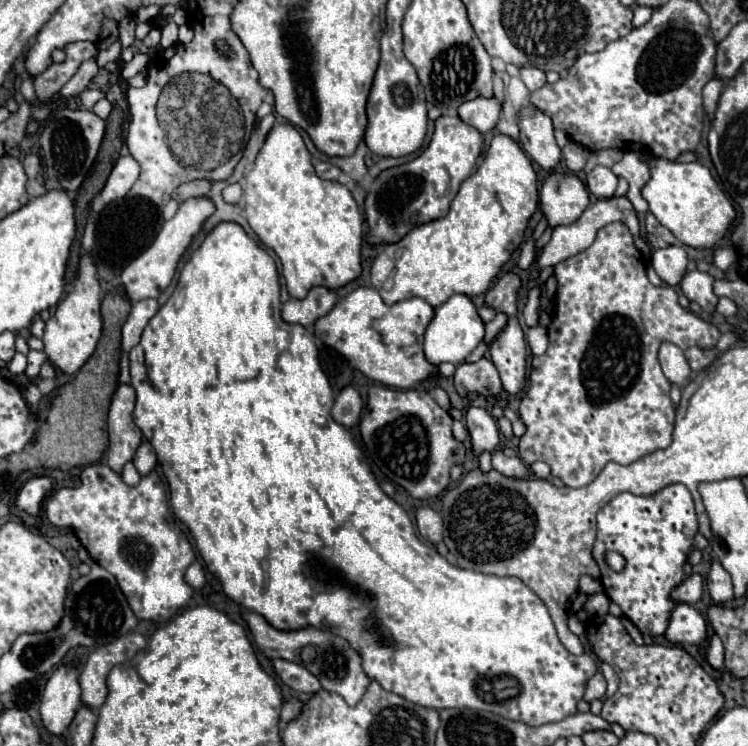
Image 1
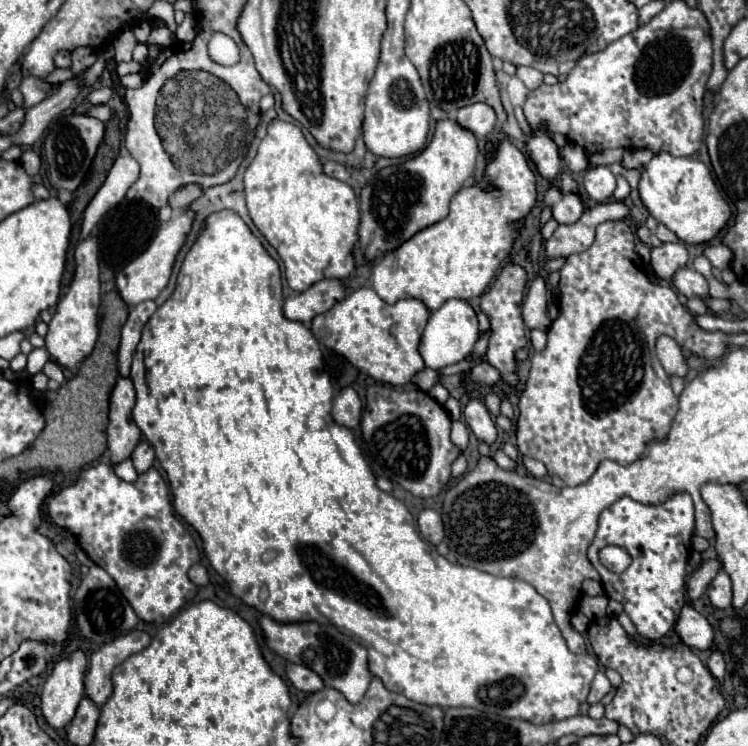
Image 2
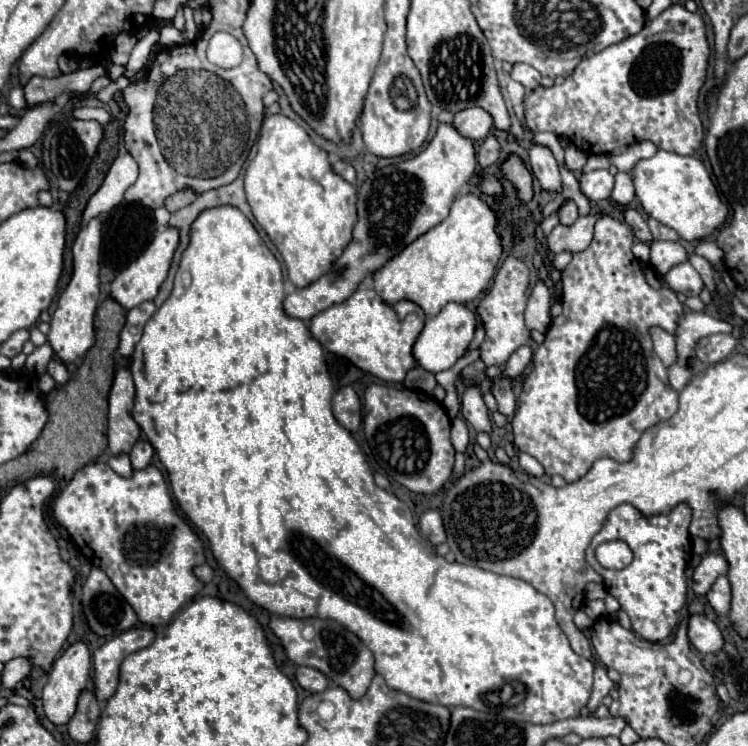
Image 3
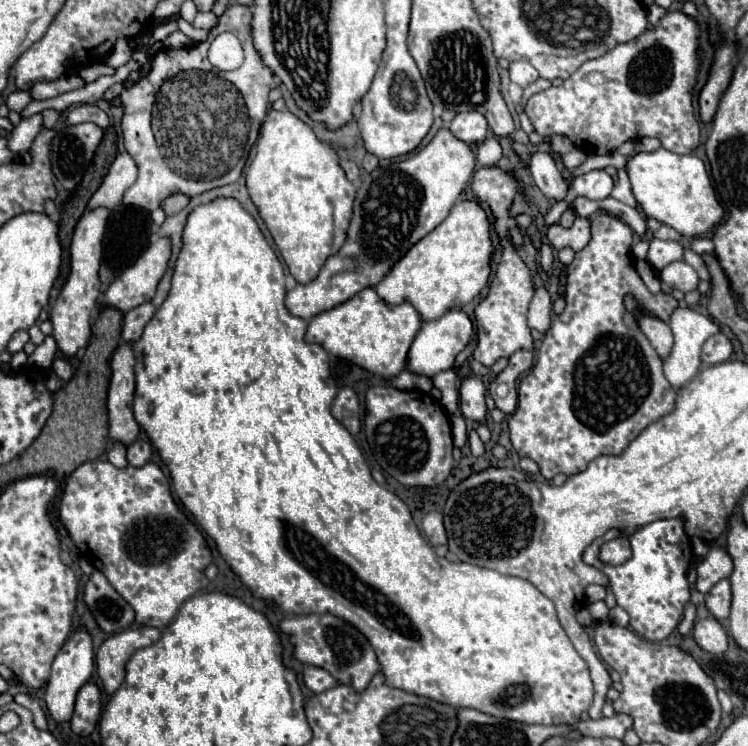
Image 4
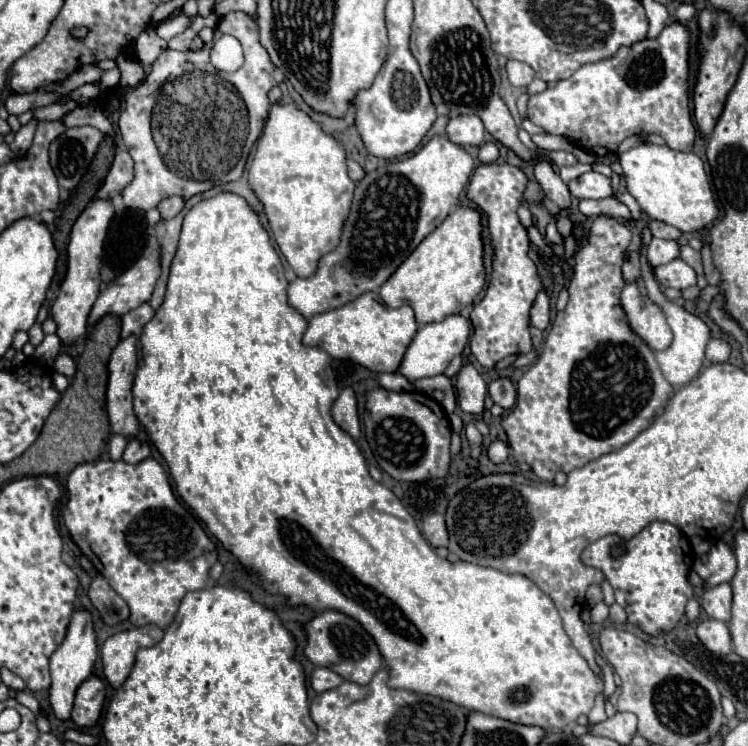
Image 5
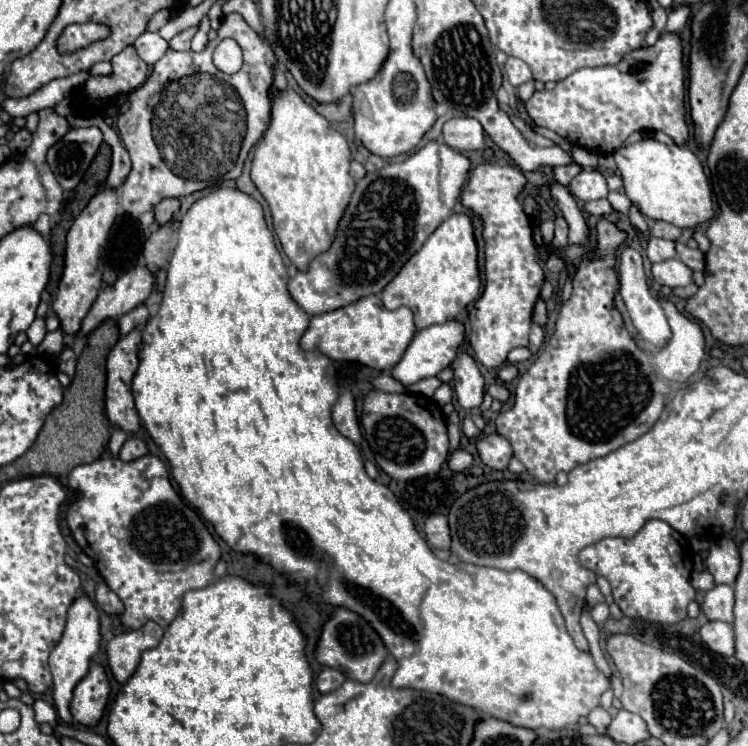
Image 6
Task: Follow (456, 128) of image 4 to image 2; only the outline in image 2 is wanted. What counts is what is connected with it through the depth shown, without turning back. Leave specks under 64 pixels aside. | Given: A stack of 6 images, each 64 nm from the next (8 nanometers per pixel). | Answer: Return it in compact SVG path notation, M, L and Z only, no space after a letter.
M476 102L476 104L468 104L468 106L460 108L456 122L462 128L472 130L476 134L476 138L484 138L496 126L496 112L486 102Z

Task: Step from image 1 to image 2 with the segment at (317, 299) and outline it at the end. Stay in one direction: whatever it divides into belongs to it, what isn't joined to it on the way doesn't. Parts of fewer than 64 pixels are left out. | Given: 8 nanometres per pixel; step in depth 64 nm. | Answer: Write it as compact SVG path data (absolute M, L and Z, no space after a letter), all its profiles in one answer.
M320 280L302 294L292 294L284 302L284 316L302 324L310 324L314 316L328 312L344 298L342 280Z

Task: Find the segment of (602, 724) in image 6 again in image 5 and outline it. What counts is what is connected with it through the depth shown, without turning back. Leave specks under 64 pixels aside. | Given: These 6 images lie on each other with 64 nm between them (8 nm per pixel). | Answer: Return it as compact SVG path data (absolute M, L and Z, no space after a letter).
M600 692L600 694L596 696L594 708L592 708L590 714L588 714L588 720L590 720L590 722L602 722L604 718L606 718L606 714L604 714L604 694Z

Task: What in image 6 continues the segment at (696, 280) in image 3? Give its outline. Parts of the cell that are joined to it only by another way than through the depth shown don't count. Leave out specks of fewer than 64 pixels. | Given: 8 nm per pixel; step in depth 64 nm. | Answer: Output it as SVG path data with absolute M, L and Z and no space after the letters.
M678 258L652 264L652 276L658 284L670 286L670 288L680 288L692 284L692 270Z

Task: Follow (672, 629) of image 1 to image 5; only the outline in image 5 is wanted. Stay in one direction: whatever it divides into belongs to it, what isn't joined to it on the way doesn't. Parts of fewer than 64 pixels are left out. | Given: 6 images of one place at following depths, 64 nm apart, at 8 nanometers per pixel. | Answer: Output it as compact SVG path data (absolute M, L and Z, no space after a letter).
M708 618L708 620L702 620L696 628L696 634L700 638L700 642L712 652L712 654L718 654L718 656L724 656L728 652L732 652L732 640L730 640L730 632L728 632L728 626L720 620L714 620L714 618Z

